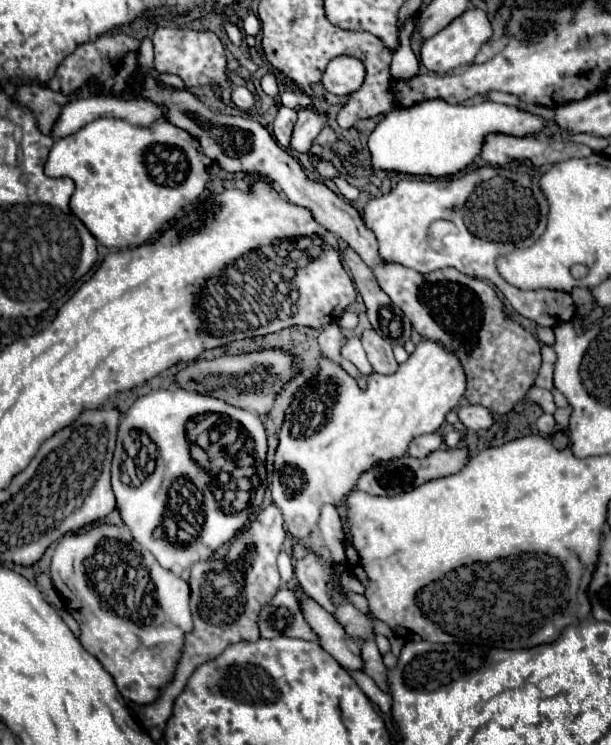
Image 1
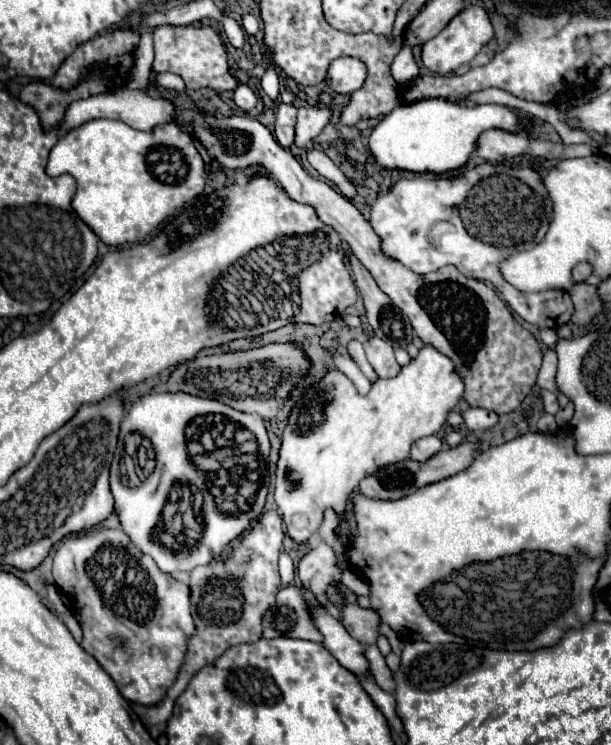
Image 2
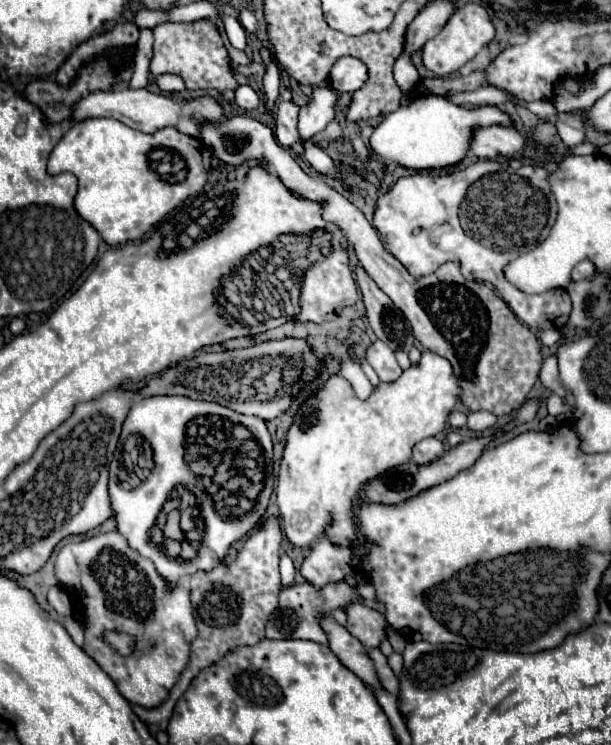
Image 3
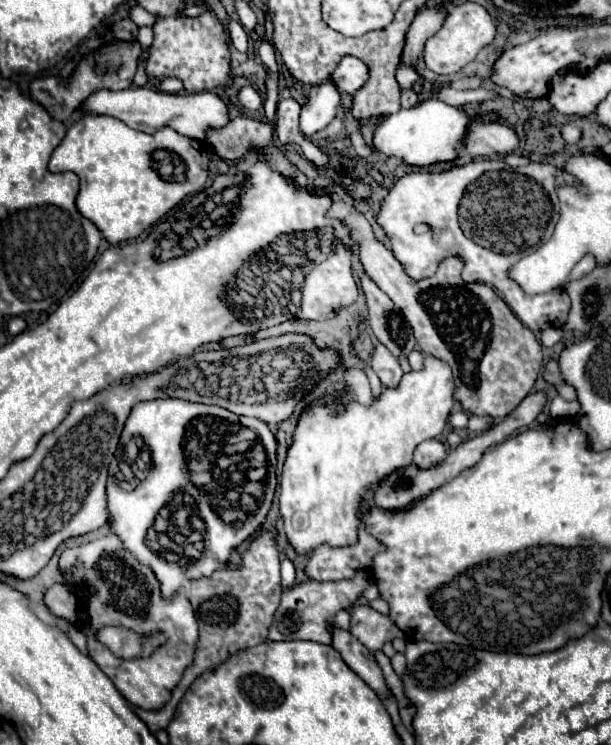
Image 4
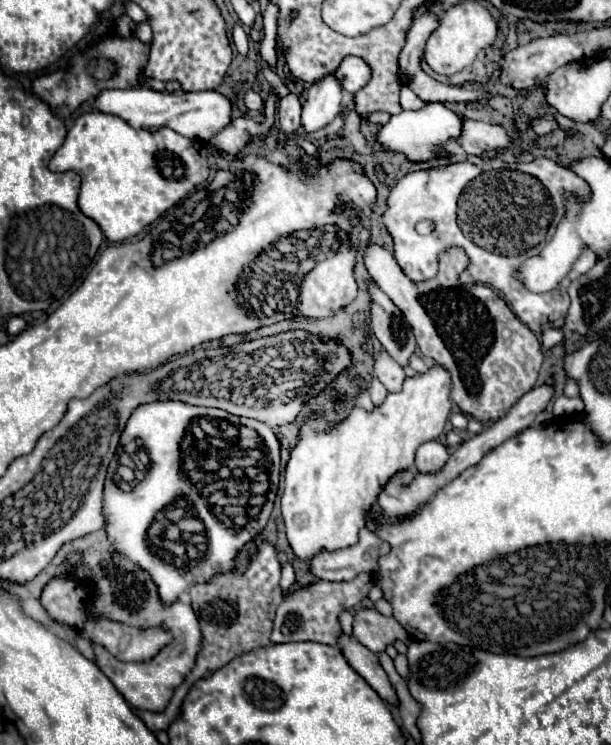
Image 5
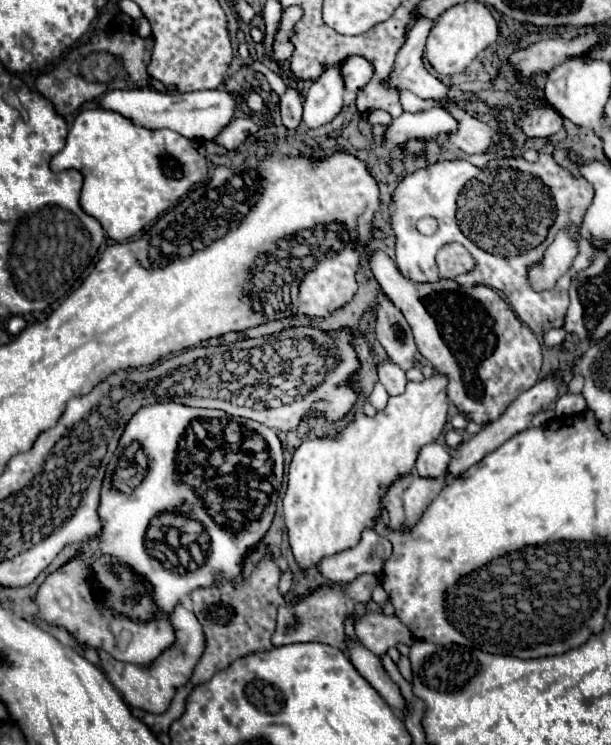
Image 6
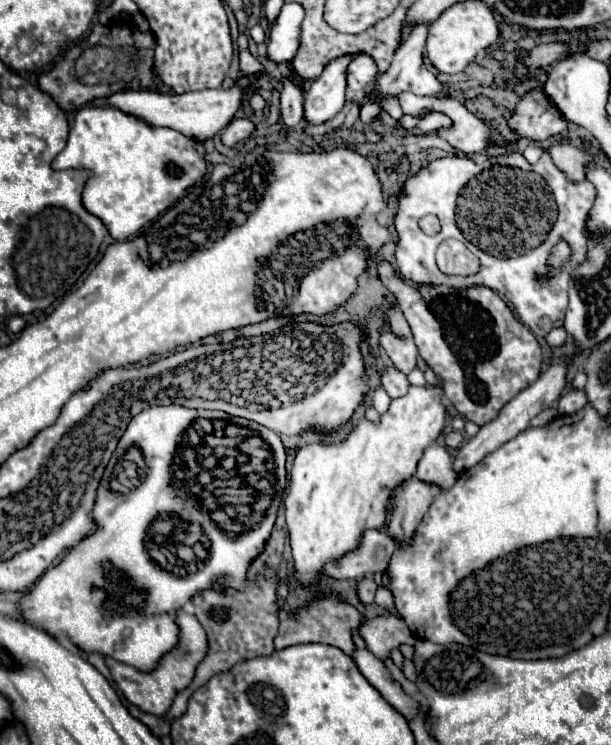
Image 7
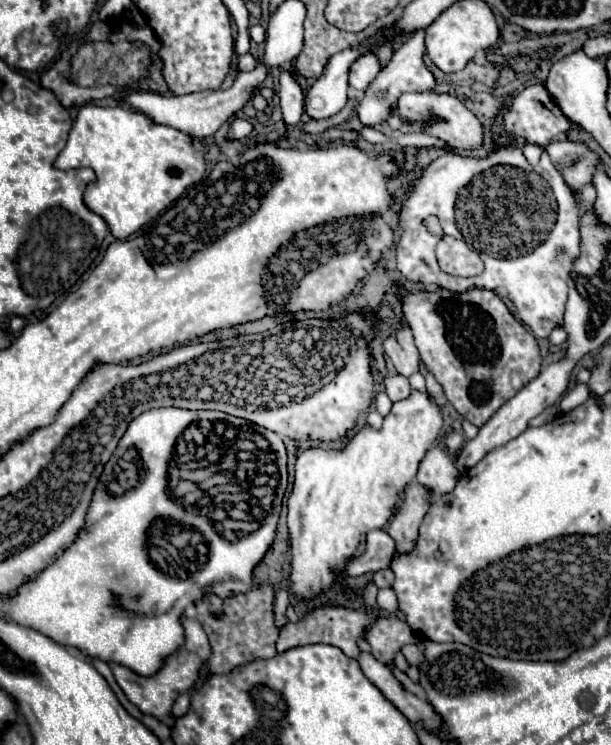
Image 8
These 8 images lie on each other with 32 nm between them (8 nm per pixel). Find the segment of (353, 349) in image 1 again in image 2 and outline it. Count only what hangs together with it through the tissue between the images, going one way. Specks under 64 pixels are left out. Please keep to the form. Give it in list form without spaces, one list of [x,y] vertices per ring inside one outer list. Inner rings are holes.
[[[352,340],[352,342],[346,346],[346,352],[348,352],[350,358],[360,366],[360,370],[362,370],[372,382],[376,382],[376,372],[374,372],[374,368],[368,364],[368,360],[366,360],[366,356],[364,356],[362,344],[360,344],[358,340]]]

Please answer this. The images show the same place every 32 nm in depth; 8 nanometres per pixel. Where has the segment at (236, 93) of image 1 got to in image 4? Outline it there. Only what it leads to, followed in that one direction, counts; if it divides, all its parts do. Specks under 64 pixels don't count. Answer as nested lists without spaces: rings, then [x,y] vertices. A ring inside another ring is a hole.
[[[252,86],[242,88],[240,94],[238,94],[238,98],[240,98],[240,102],[244,104],[244,108],[248,108],[248,110],[258,110],[258,108],[262,108],[262,98],[258,96],[258,92],[256,92]]]

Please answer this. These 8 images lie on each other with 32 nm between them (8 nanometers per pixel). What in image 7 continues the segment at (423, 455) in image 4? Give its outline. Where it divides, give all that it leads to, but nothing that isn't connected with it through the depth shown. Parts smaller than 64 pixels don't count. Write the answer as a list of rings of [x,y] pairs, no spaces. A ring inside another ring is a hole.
[[[432,444],[424,450],[424,456],[418,464],[418,472],[416,478],[420,482],[438,486],[440,490],[448,490],[454,486],[454,482],[458,480],[458,474],[452,466],[452,456],[450,452],[440,446],[440,444]]]

